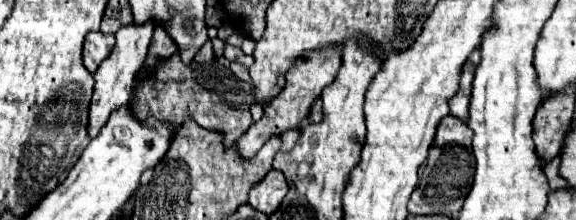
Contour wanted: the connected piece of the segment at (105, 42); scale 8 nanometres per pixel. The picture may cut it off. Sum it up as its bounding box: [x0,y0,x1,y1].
[83,32,115,74]

